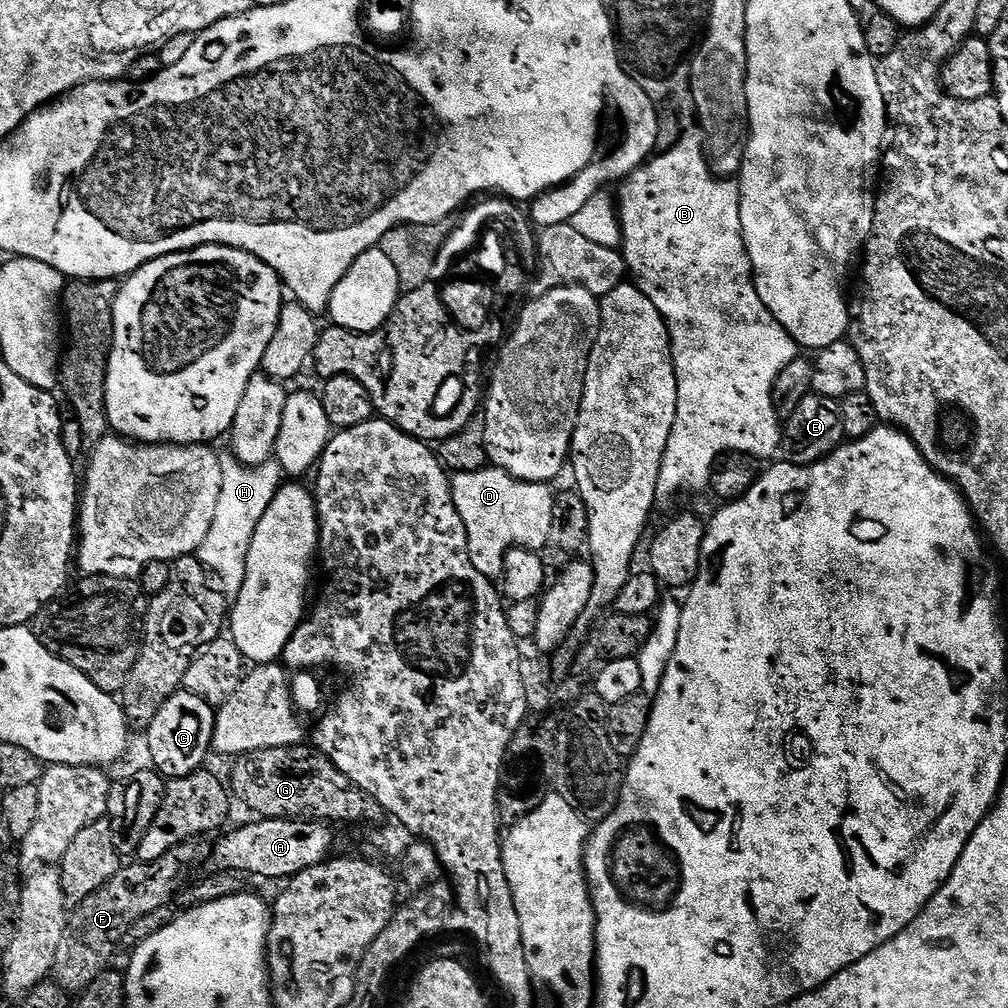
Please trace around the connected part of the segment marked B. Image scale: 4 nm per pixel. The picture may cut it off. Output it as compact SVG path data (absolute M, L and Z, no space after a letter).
M693 130L684 135L672 148L665 148L659 154L645 160L640 167L635 168L626 177L619 188L618 211L623 240L624 267L630 273L636 287L642 290L642 294L646 294L646 298L650 298L650 302L654 302L654 306L658 306L662 318L668 323L668 337L672 340L672 361L676 367L678 410L674 418L674 426L670 430L670 442L666 442L666 454L662 458L660 477L656 487L656 503L663 506L671 496L676 496L679 492L700 492L703 488L705 491L712 482L714 462L725 452L748 452L751 456L765 458L764 456L772 456L775 452L777 455L781 451L781 429L772 428L772 424L774 425L772 387L778 374L782 374L782 370L786 370L786 366L790 366L790 362L798 359L798 345L792 335L774 318L774 314L770 314L770 310L766 310L762 298L758 298L756 277L752 274L752 263L748 257L742 230L740 185L735 179L718 177L710 170L708 156L704 153L704 140L701 133Z

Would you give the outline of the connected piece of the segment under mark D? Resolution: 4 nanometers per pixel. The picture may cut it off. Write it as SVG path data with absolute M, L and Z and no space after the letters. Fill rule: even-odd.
M495 466L477 472L457 472L451 482L456 509L466 526L470 562L474 562L478 574L489 578L503 577L504 559L511 548L547 548L556 501L548 484L519 480Z

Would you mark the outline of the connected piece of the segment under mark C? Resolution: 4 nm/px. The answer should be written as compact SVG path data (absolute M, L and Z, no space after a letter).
M183 690L175 692L154 714L154 722L146 725L148 752L152 755L151 767L165 778L188 776L205 767L204 759L212 752L212 739L216 725L213 705Z

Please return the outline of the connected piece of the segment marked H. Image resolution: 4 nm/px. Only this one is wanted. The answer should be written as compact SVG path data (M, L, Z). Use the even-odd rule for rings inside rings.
M235 458L221 459L220 465L222 494L218 494L214 526L210 526L206 542L202 542L198 559L215 579L216 576L220 579L218 584L225 597L234 598L242 590L242 582L246 578L246 558L250 554L254 530L258 530L258 522L262 522L262 514L266 514L266 506L270 506L270 502L274 502L274 494L278 494L282 473L275 459L267 460L256 468L249 468Z

